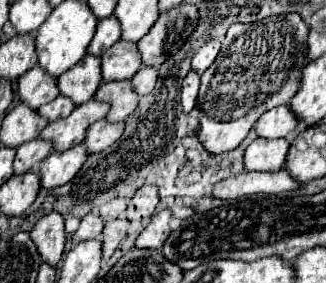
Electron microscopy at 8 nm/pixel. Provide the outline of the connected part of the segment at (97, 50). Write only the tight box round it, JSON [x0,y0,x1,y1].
[88,17,120,57]

